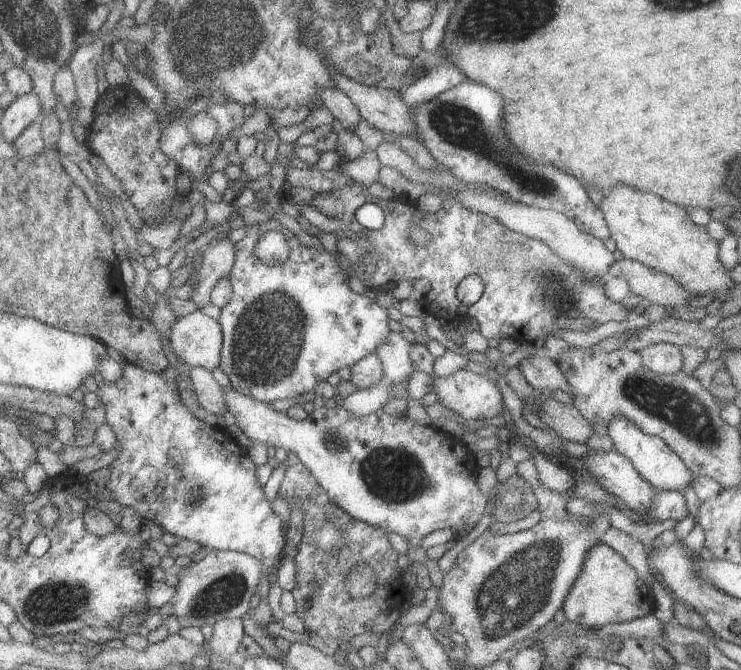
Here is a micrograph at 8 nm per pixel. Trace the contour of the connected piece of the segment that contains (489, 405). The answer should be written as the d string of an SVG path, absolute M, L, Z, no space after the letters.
M459 369L447 376L440 377L433 372L431 377L431 391L435 393L438 404L451 410L456 416L467 420L487 420L501 412L503 406L501 394L495 381L487 376L472 373L469 370Z

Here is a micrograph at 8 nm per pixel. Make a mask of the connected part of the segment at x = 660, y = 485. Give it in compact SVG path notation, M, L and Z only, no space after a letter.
M613 417L606 428L612 440L612 448L626 456L633 468L657 491L681 492L687 486L692 486L694 474L659 437L643 434L632 422L621 417Z

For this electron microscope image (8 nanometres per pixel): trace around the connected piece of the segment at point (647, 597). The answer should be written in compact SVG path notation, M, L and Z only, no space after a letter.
M597 542L585 553L580 571L566 592L562 611L567 621L594 629L644 617L654 611L654 606L654 598L643 577L615 550Z

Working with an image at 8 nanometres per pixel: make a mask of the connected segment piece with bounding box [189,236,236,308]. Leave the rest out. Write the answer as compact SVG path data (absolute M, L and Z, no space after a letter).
M227 236L223 240L205 248L201 267L196 272L196 285L190 292L190 298L199 308L205 308L212 304L212 292L216 288L217 283L229 277L236 261L236 243L229 242Z

